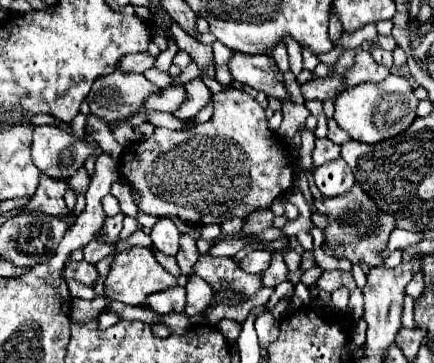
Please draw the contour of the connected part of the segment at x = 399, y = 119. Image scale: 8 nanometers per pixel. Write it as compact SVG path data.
M390 75L380 83L360 83L334 101L336 123L348 131L348 135L360 143L380 143L382 139L392 139L398 133L406 131L406 127L416 117L416 105L418 99L414 97L414 91L406 77Z

